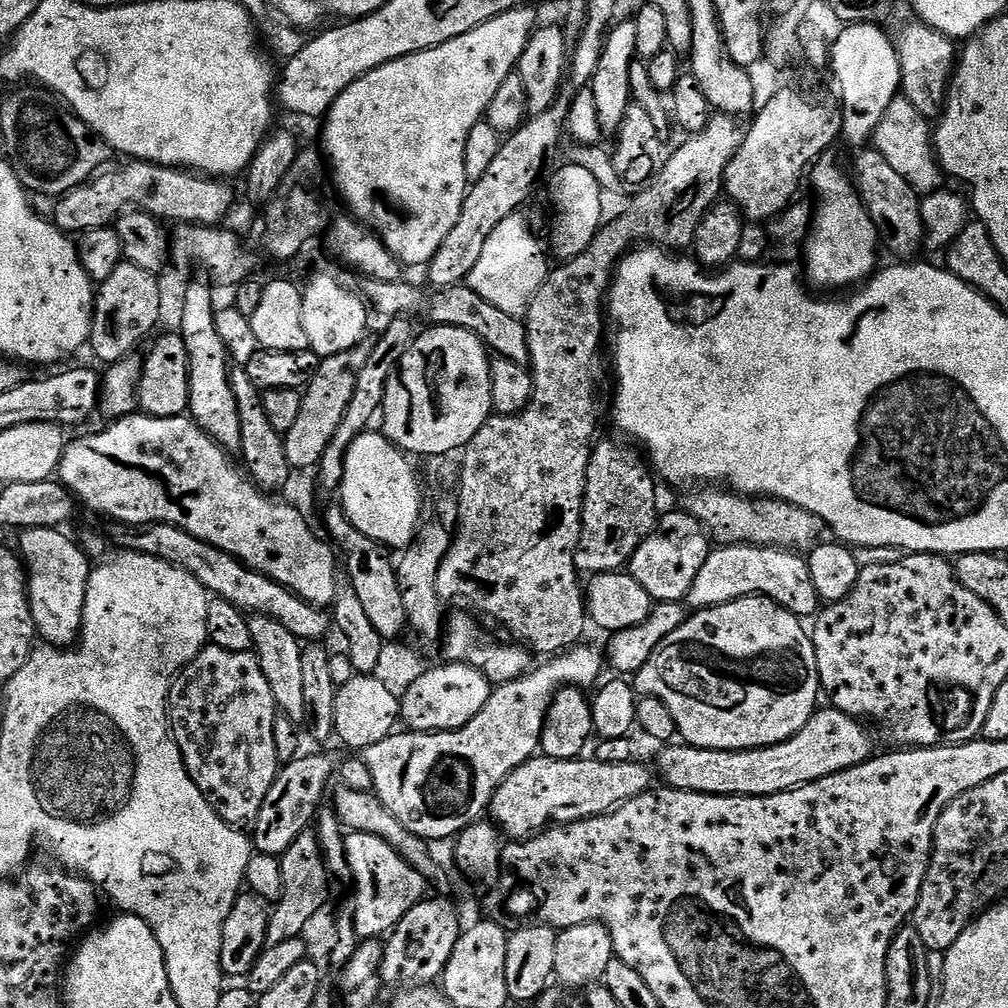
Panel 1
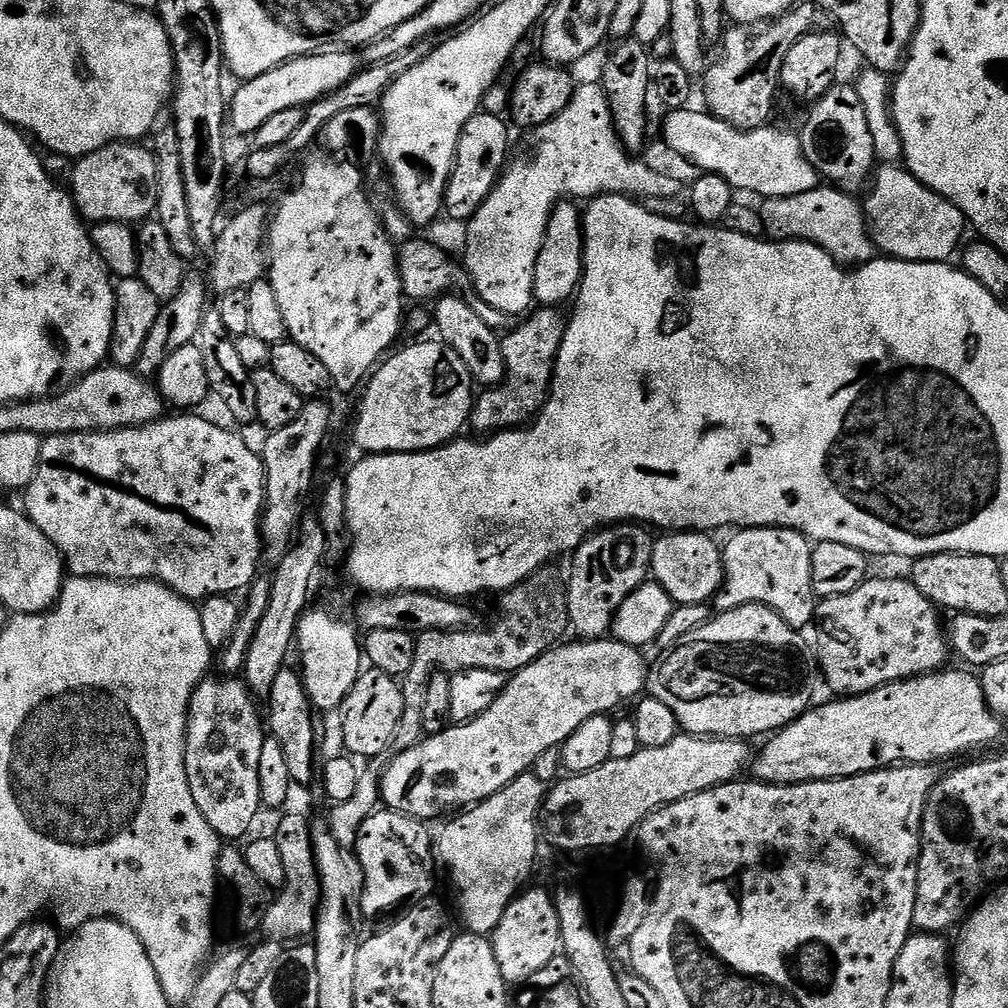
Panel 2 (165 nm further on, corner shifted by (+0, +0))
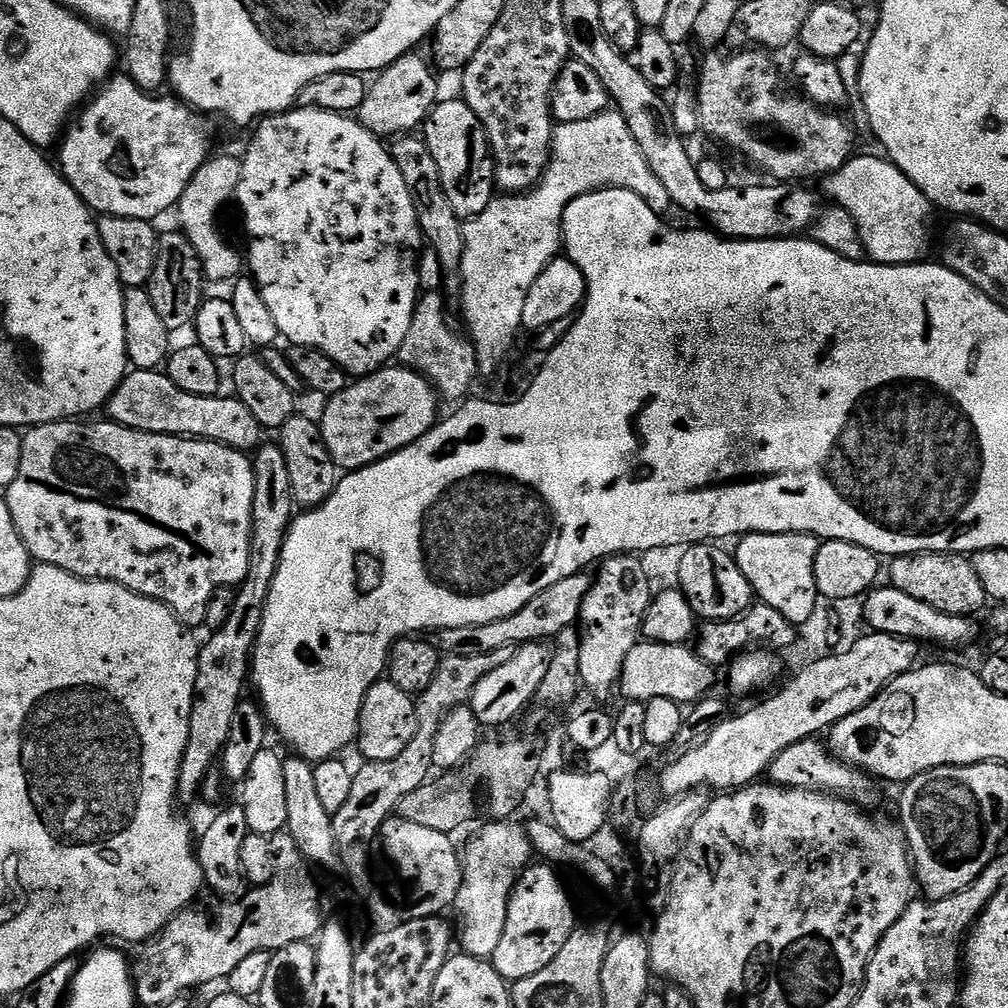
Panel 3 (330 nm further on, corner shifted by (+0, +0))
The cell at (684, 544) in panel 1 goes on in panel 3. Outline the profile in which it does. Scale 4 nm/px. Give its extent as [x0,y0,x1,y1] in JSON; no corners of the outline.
[676,542,753,621]

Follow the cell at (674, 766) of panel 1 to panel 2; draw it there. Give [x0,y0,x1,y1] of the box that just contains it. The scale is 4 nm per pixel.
[750,670,1001,784]

